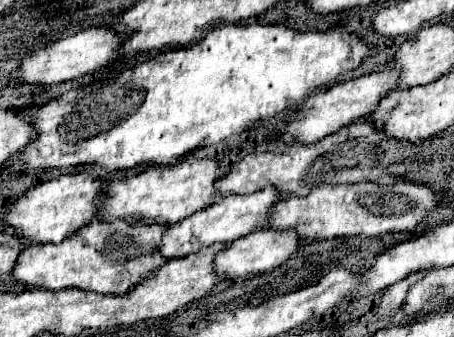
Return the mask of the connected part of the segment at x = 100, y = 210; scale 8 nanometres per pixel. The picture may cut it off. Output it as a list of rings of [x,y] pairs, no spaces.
[[[184,160],[174,166],[148,166],[144,172],[128,176],[126,180],[112,180],[104,196],[96,202],[96,216],[104,222],[126,220],[132,224],[152,222],[152,224],[176,224],[196,210],[202,210],[220,196],[216,196],[214,180],[218,178],[220,166],[214,160]]]

